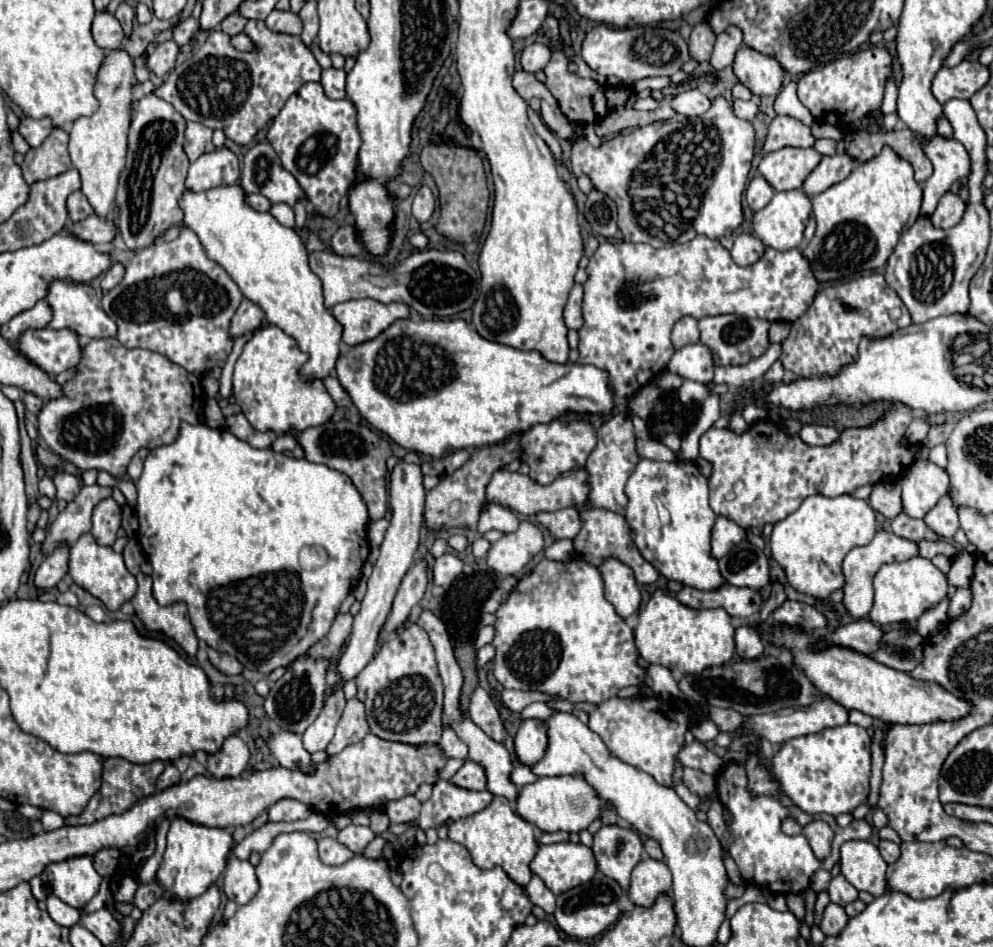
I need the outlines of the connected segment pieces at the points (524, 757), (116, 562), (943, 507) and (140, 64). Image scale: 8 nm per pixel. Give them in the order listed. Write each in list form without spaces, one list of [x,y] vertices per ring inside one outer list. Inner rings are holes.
[[[527,719],[521,723],[515,735],[515,757],[519,763],[533,767],[543,759],[547,749],[547,727],[539,719]]]
[[[85,533],[69,547],[69,575],[71,579],[89,591],[93,597],[101,599],[109,611],[117,611],[125,601],[129,601],[137,591],[135,577],[127,571],[123,555],[115,553],[111,547],[101,547],[91,533]]]
[[[941,497],[939,503],[923,517],[923,521],[933,533],[937,533],[943,539],[951,539],[953,533],[959,529],[957,509],[953,507],[949,497]]]
[[[139,55],[135,59],[135,77],[137,81],[147,81],[149,79],[149,71],[147,71],[147,55]]]

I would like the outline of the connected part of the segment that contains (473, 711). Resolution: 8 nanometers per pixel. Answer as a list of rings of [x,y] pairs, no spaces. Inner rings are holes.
[[[477,687],[477,689],[473,691],[467,713],[469,713],[471,721],[473,721],[481,731],[485,731],[491,739],[495,739],[495,741],[503,741],[503,739],[505,739],[505,727],[503,727],[503,723],[501,723],[497,705],[495,705],[495,701],[487,695],[485,689]]]

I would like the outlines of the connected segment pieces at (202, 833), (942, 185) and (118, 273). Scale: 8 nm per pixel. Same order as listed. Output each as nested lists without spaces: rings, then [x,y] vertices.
[[[181,817],[171,819],[171,829],[167,833],[167,849],[163,853],[163,861],[155,877],[157,885],[163,889],[163,897],[181,899],[189,903],[191,899],[203,895],[223,873],[231,847],[233,837],[225,829],[195,825]]]
[[[939,135],[931,141],[921,141],[925,155],[933,163],[933,175],[927,179],[923,187],[923,215],[931,215],[937,207],[941,195],[949,191],[949,187],[969,175],[971,159],[965,147],[957,139],[941,139]]]
[[[113,263],[111,269],[105,273],[105,277],[103,277],[103,281],[101,281],[101,289],[103,289],[103,291],[113,289],[113,287],[123,279],[123,273],[125,273],[125,267],[123,267],[121,263]]]

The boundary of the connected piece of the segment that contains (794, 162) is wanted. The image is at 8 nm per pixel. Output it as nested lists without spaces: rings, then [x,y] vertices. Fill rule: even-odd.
[[[783,147],[779,151],[767,153],[759,163],[759,173],[767,179],[767,183],[775,191],[791,191],[799,189],[807,175],[819,165],[821,155],[809,149]]]

